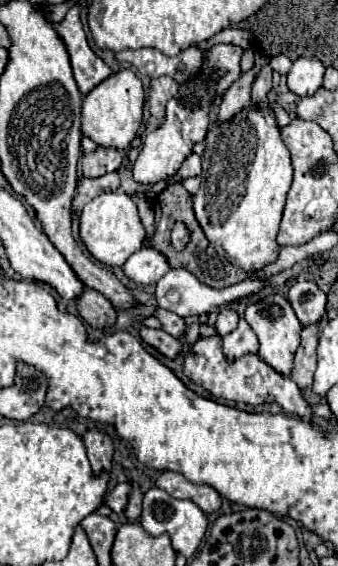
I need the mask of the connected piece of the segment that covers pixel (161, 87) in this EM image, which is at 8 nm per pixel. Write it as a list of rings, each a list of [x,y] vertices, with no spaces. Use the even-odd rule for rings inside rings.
[[[157,77],[157,79],[151,79],[151,85],[149,85],[149,111],[153,117],[165,117],[165,105],[167,101],[177,95],[177,83],[171,79],[171,77]]]

